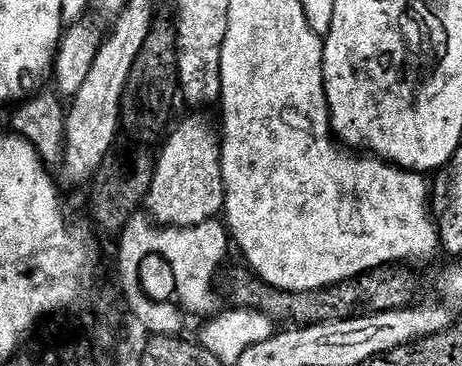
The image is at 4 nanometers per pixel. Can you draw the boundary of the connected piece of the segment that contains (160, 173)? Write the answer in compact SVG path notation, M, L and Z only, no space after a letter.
M191 114L188 120L181 121L179 129L162 141L163 149L158 149L145 208L152 221L160 226L192 228L206 220L216 219L222 213L221 136L216 129L214 132L211 128L203 128L199 116L202 115Z

